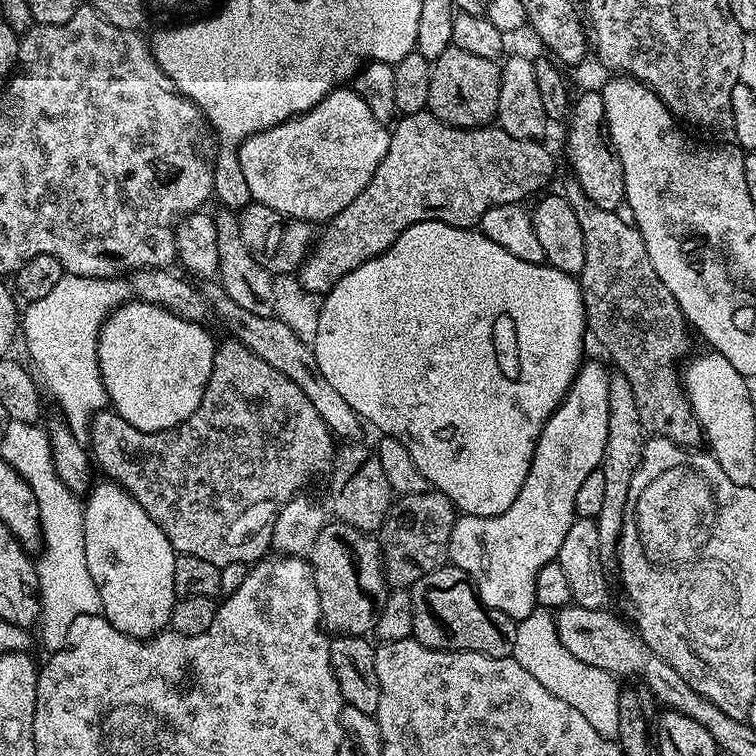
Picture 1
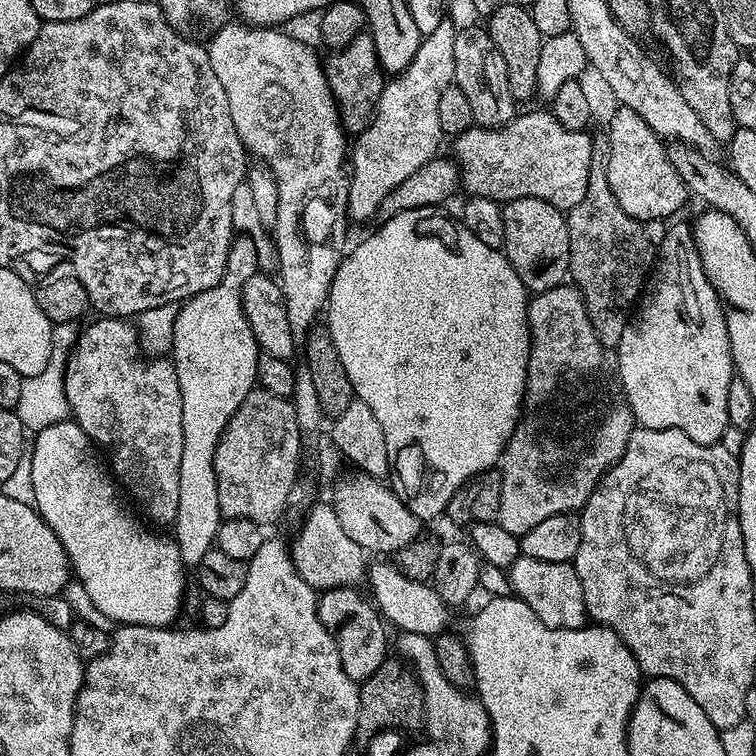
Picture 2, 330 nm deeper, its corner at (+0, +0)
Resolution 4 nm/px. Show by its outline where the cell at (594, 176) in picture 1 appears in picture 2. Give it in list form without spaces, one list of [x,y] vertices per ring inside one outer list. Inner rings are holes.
[[[623,106],[613,109],[606,129],[608,181],[610,190],[614,190],[614,198],[618,198],[618,206],[622,206],[630,218],[641,222],[675,217],[672,215],[690,200],[690,193],[670,162],[665,141],[650,130],[650,126],[646,126],[646,122],[642,122],[634,110]]]

